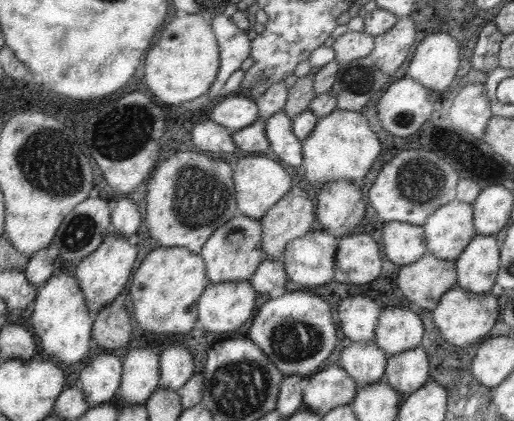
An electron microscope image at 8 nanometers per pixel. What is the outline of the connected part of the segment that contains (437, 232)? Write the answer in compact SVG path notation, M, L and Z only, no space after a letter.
M454 198L433 211L423 225L427 249L436 257L454 260L477 234L473 205Z

